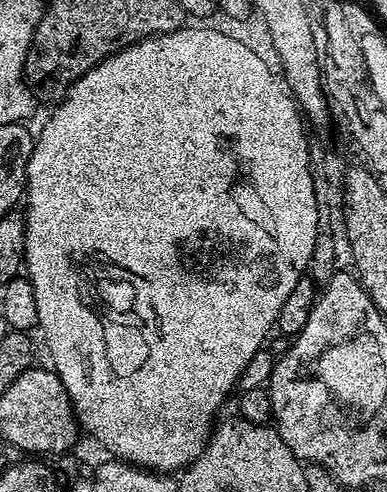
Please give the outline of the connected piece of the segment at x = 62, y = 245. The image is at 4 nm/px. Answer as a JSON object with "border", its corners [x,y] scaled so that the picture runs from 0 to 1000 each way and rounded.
{"border":[[[475,55],[475,57],[468,57],[468,59],[460,59],[460,61],[457,61],[457,63],[447,63],[447,65],[444,65],[444,67],[419,67],[419,69],[416,69],[416,71],[406,71],[406,73],[403,73],[403,75],[380,75],[380,77],[377,77],[377,79],[375,79],[375,81],[372,81],[372,83],[359,83],[359,85],[354,85],[354,87],[351,87],[351,91],[336,91],[336,93],[333,93],[333,96],[323,96],[323,98],[320,98],[320,100],[318,100],[318,102],[313,102],[313,104],[310,104],[310,108],[295,108],[295,110],[292,110],[292,114],[289,114],[289,116],[276,116],[276,118],[274,118],[274,120],[269,120],[269,122],[266,122],[266,124],[264,124],[264,126],[261,126],[261,128],[251,128],[251,136],[240,136],[240,138],[238,138],[238,140],[233,140],[233,142],[230,142],[230,146],[225,146],[225,148],[222,148],[222,150],[220,150],[220,152],[209,152],[209,161],[199,161],[199,163],[196,163],[196,165],[191,165],[191,169],[186,169],[186,171],[183,171],[183,181],[181,181],[181,185],[178,185],[178,187],[173,187],[173,195],[171,195],[171,197],[165,197],[165,199],[163,199],[163,203],[160,203],[160,205],[155,205],[155,207],[150,207],[150,211],[145,211],[145,213],[142,213],[142,215],[140,215],[140,220],[134,220],[134,222],[142,222],[142,224],[137,224],[137,226],[134,226],[134,230],[132,230],[132,240],[127,240],[127,242],[124,242],[124,246],[121,246],[121,248],[116,248],[116,250],[114,250],[114,254],[111,254],[111,264],[106,264],[106,266],[103,266],[103,270],[96,270],[96,276],[93,276],[93,278],[90,278],[90,297],[88,297],[88,299],[85,299],[85,307],[83,307],[83,309],[80,309],[80,313],[78,313],[78,315],[75,315],[75,331],[72,331],[72,333],[70,333],[70,380],[67,380],[67,386],[65,386],[65,419],[67,419],[67,417],[70,417],[70,425],[67,425],[67,423],[65,423],[65,439],[67,439],[67,443],[70,443],[70,476],[67,476],[67,478],[65,478],[65,518],[62,518],[62,520],[59,520],[59,535],[62,535],[62,541],[65,541],[65,561],[67,561],[67,565],[70,565],[70,569],[72,569],[72,571],[78,571],[78,573],[80,573],[80,581],[83,581],[83,583],[85,583],[85,608],[88,608],[88,610],[90,610],[90,614],[93,614],[93,616],[96,616],[96,648],[98,648],[98,650],[101,650],[101,657],[98,657],[98,663],[96,663],[96,669],[98,669],[98,675],[103,675],[103,673],[106,673],[106,675],[111,675],[111,693],[114,693],[114,697],[116,697],[116,699],[121,699],[121,717],[124,717],[124,722],[127,722],[127,724],[132,724],[132,734],[127,734],[127,742],[129,742],[129,748],[134,748],[134,750],[140,750],[140,752],[142,752],[142,760],[145,760],[145,762],[147,762],[147,764],[150,764],[150,766],[152,766],[152,768],[155,768],[155,770],[158,770],[158,778],[160,778],[160,780],[163,780],[163,785],[165,785],[165,787],[168,787],[168,795],[171,795],[171,797],[173,797],[173,801],[176,801],[176,803],[178,803],[178,811],[181,811],[181,813],[183,813],[183,825],[186,825],[186,827],[189,827],[189,835],[191,835],[191,837],[194,837],[194,854],[196,854],[196,856],[202,856],[202,860],[204,860],[204,870],[207,870],[207,874],[212,874],[212,878],[214,878],[214,880],[217,880],[217,882],[222,882],[222,880],[227,880],[227,884],[230,884],[230,886],[235,886],[235,888],[238,888],[238,892],[240,892],[240,894],[245,894],[245,896],[248,896],[248,900],[251,900],[251,902],[256,902],[256,904],[269,904],[269,909],[271,909],[271,911],[276,911],[276,913],[279,913],[279,917],[282,917],[282,919],[287,919],[287,921],[279,921],[279,923],[284,923],[284,927],[287,927],[287,929],[289,929],[289,931],[297,931],[297,933],[305,933],[305,935],[313,935],[313,937],[326,937],[326,939],[328,939],[328,943],[333,943],[333,945],[354,945],[354,947],[362,947],[362,949],[367,949],[367,951],[372,951],[372,953],[388,953],[388,955],[393,955],[393,957],[398,957],[398,959],[403,959],[403,961],[429,961],[429,963],[434,963],[434,965],[442,965],[442,963],[450,963],[450,961],[452,961],[452,959],[455,959],[455,957],[470,957],[470,955],[475,955],[475,953],[481,953],[481,951],[483,951],[483,947],[488,947],[488,945],[494,945],[494,943],[496,943],[496,941],[501,941],[501,937],[504,937],[504,935],[509,935],[509,933],[512,933],[512,927],[514,927],[514,925],[519,925],[519,921],[522,921],[522,917],[525,917],[525,913],[527,913],[527,911],[530,911],[530,907],[532,907],[532,904],[535,904],[535,896],[537,896],[537,894],[543,894],[543,890],[545,890],[545,884],[548,884],[548,874],[550,874],[550,858],[553,858],[553,856],[556,856],[556,854],[558,854],[558,848],[556,848],[556,837],[561,837],[561,835],[563,835],[563,831],[566,831],[566,821],[571,821],[571,819],[574,819],[574,815],[576,815],[576,813],[581,813],[581,811],[584,811],[584,807],[587,807],[587,805],[592,805],[592,803],[594,803],[594,799],[597,799],[597,791],[599,791],[599,799],[602,799],[602,793],[605,793],[605,791],[607,791],[607,789],[610,789],[610,785],[615,785],[615,780],[618,780],[618,766],[620,766],[620,762],[623,762],[623,760],[625,760],[625,758],[628,758],[628,756],[630,756],[630,754],[633,754],[633,746],[636,746],[636,744],[638,744],[638,740],[641,740],[641,738],[643,738],[643,730],[654,730],[654,722],[664,722],[664,720],[667,720],[667,717],[669,717],[669,715],[674,715],[674,711],[677,711],[677,709],[680,709],[680,707],[682,707],[682,701],[685,701],[685,695],[687,695],[687,693],[690,693],[690,691],[693,691],[693,687],[698,687],[698,685],[700,685],[700,683],[703,683],[703,677],[705,677],[705,671],[708,671],[708,669],[711,669],[711,667],[713,667],[713,659],[711,659],[711,650],[713,650],[713,648],[716,648],[716,640],[718,640],[718,638],[721,638],[721,634],[724,634],[724,632],[726,632],[726,616],[736,616],[736,608],[739,608],[739,606],[742,606],[742,604],[744,604],[744,602],[747,602],[747,591],[757,591],[757,583],[767,583],[767,575],[770,575],[770,573],[773,573],[773,571],[775,571],[775,569],[778,569],[778,565],[780,565],[780,563],[783,563],[783,561],[788,561],[788,557],[791,557],[791,555],[793,555],[793,553],[796,553],[796,547],[798,547],[798,541],[801,541],[801,535],[804,535],[804,520],[806,520],[806,518],[809,518],[809,494],[819,494],[819,396],[809,396],[809,356],[806,356],[806,354],[804,354],[804,295],[801,295],[801,293],[798,293],[798,285],[796,285],[796,287],[793,287],[793,270],[791,270],[791,266],[788,266],[788,264],[783,264],[783,254],[786,254],[786,256],[788,256],[788,246],[786,246],[786,240],[783,240],[783,238],[780,238],[780,236],[778,236],[778,224],[775,224],[775,220],[773,220],[773,215],[770,215],[770,213],[765,213],[765,211],[762,211],[762,201],[760,201],[760,197],[755,197],[755,195],[752,195],[752,191],[749,191],[749,187],[744,187],[744,183],[742,183],[742,181],[739,181],[739,179],[734,179],[734,175],[731,175],[731,173],[729,173],[729,171],[726,171],[726,165],[724,165],[724,159],[721,159],[721,157],[718,157],[718,154],[713,154],[713,150],[711,150],[711,157],[708,157],[708,152],[705,152],[705,150],[700,150],[700,140],[698,140],[698,136],[695,136],[695,134],[690,134],[690,132],[687,132],[687,128],[685,128],[685,126],[680,126],[680,124],[677,124],[677,120],[674,120],[674,118],[669,118],[669,116],[667,116],[667,112],[664,112],[664,110],[659,110],[659,108],[656,108],[656,104],[654,104],[654,102],[649,102],[649,100],[646,100],[646,96],[643,96],[643,93],[638,93],[638,91],[636,91],[636,87],[633,87],[633,85],[628,85],[628,83],[615,83],[615,79],[612,79],[612,77],[607,77],[607,75],[594,75],[594,71],[592,71],[592,69],[587,69],[587,67],[574,67],[574,63],[571,63],[571,61],[566,61],[566,59],[491,59],[491,55]]]}

